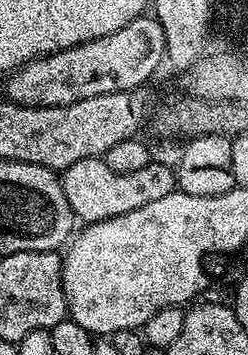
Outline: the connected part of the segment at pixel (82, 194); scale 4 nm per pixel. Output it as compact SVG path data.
M99 156L84 158L63 170L62 180L66 191L66 203L70 203L73 214L81 217L81 222L105 221L118 215L126 215L130 211L138 211L138 207L146 207L146 203L154 203L157 199L166 199L166 195L177 192L176 174L173 166L153 163L142 167L142 171L133 171L130 175L118 175Z

